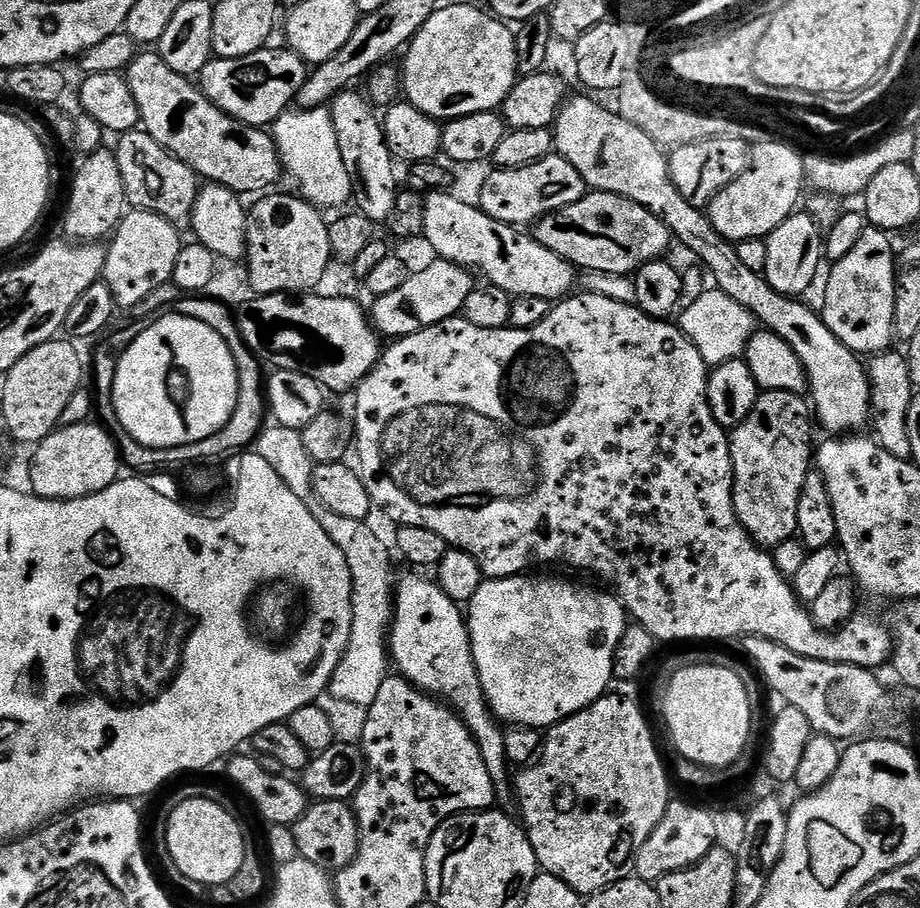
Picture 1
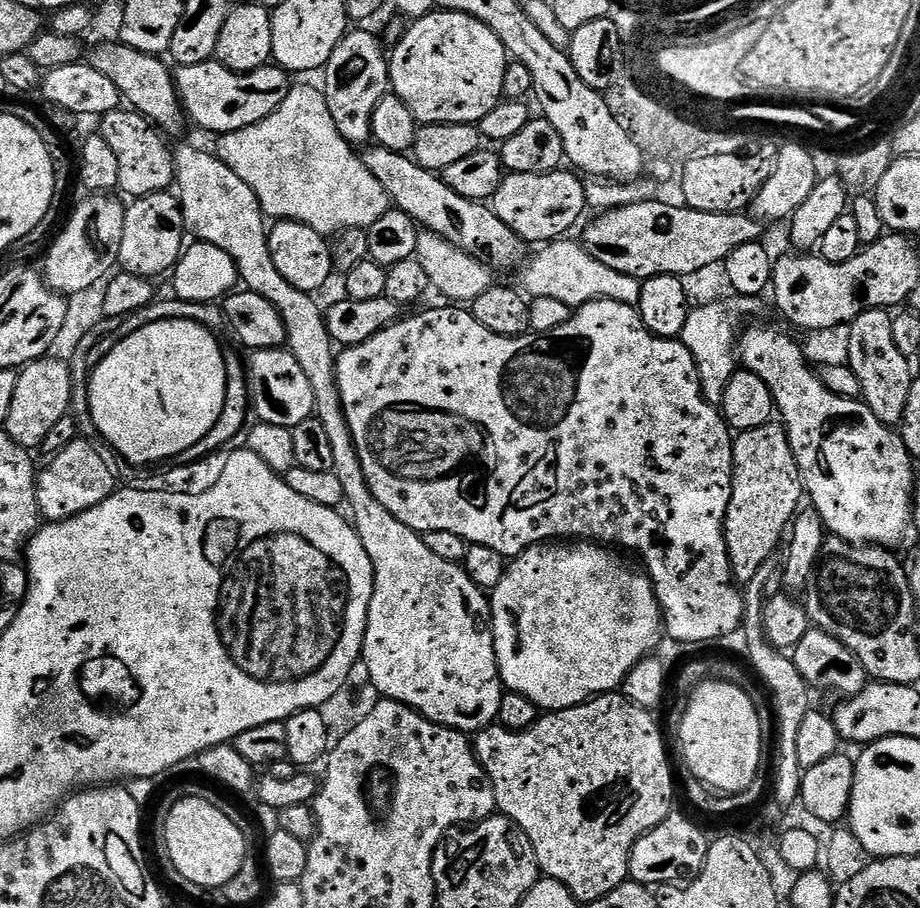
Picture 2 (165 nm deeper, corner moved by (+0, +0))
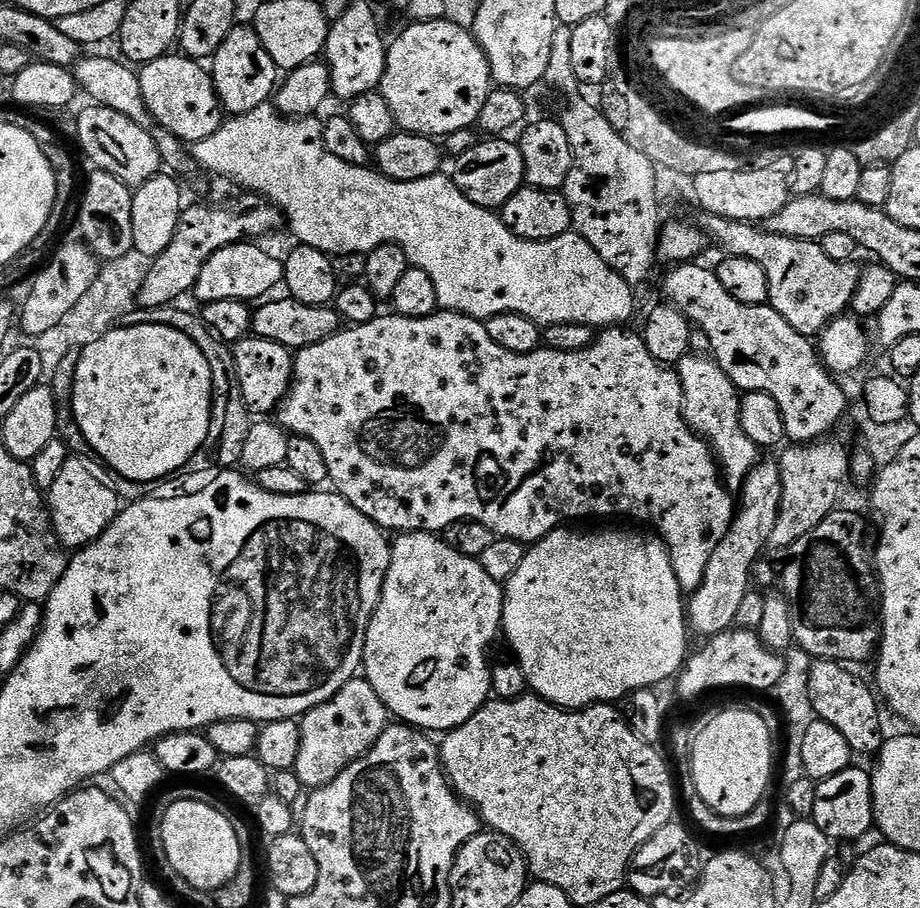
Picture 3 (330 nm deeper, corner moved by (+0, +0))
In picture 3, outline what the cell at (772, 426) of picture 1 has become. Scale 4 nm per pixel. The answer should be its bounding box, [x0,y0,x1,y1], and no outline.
[686,463,782,638]

